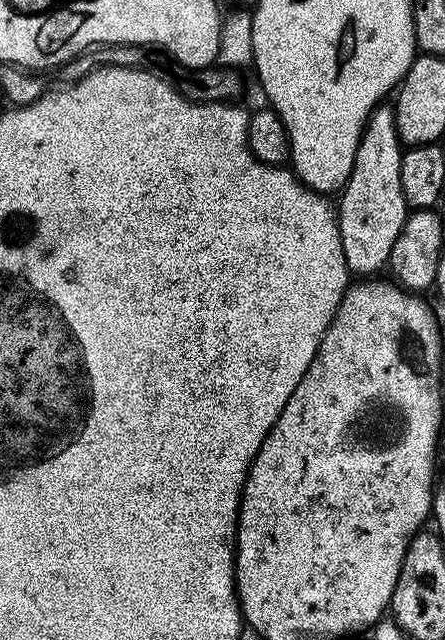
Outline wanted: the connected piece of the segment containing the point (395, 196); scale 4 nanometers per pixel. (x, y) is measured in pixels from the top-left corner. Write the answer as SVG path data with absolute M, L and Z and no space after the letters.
M379 106L368 118L356 150L352 174L346 187L341 189L336 200L336 215L340 242L344 246L344 262L347 273L358 278L370 278L390 263L392 246L404 230L408 205L400 186L400 162L404 145L398 137L394 109Z

